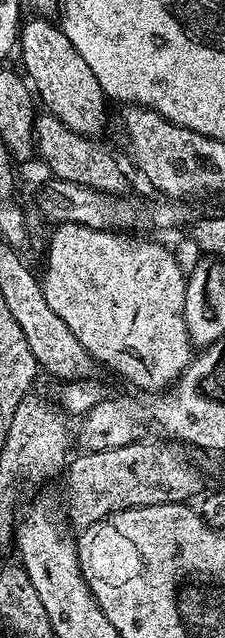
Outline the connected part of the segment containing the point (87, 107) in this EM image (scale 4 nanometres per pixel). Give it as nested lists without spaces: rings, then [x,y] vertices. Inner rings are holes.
[[[31,17],[19,28],[17,55],[23,58],[22,70],[37,96],[50,114],[57,116],[66,127],[82,135],[98,136],[107,121],[109,100],[103,94],[93,69],[82,59],[81,53],[73,49],[73,41],[65,37],[62,26],[47,17]]]

